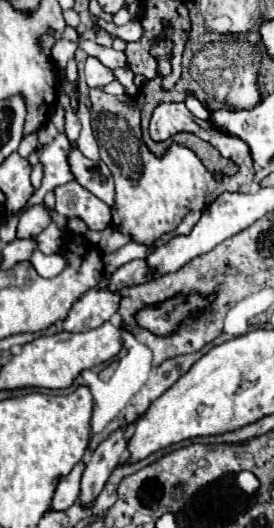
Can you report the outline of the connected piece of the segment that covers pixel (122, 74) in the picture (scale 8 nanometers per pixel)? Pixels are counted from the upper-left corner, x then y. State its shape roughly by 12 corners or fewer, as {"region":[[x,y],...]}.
{"region":[[112,69],[114,77],[126,87],[128,95],[138,89],[132,83],[130,69]]}

